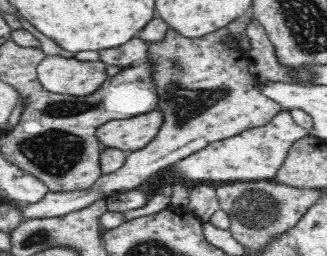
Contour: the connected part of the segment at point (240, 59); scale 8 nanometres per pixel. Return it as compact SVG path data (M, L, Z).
M169 27L160 40L147 42L146 61L151 64L152 82L158 95L157 108L164 113L164 122L156 138L140 150L127 153L124 164L110 174L101 175L90 190L58 193L48 191L38 202L16 205L21 222L34 220L34 218L64 216L80 210L98 199L132 190L135 186L149 181L154 173L160 172L165 166L173 165L181 158L186 158L190 154L196 153L197 150L204 149L210 143L268 124L270 119L284 108L261 93L260 84L250 71L250 57L241 47L230 45L232 37L228 28L216 30L216 32L210 32L201 37L186 37L182 33L178 33L178 30L172 30Z

